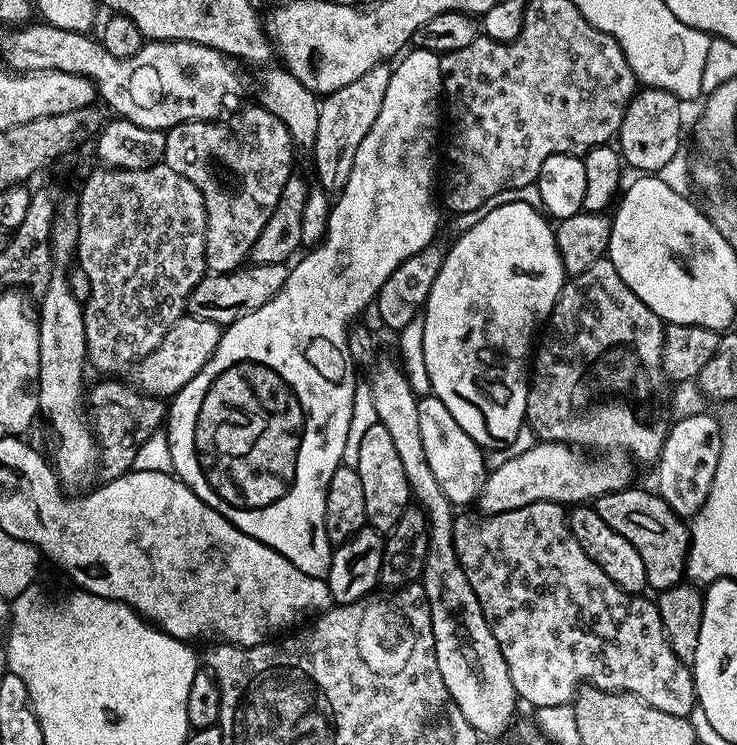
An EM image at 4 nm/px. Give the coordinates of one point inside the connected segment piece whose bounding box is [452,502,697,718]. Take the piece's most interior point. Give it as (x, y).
(562, 623)

